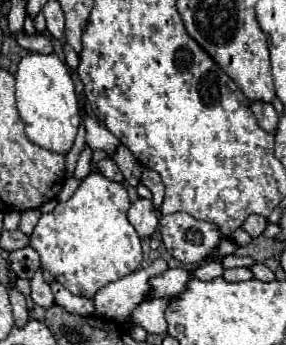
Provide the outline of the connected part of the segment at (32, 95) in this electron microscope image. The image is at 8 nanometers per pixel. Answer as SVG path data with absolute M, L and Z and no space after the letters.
M26 54L20 60L16 72L16 104L30 142L60 154L72 148L82 116L70 72L56 54Z

